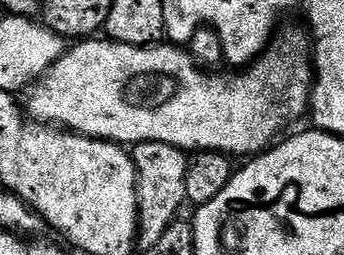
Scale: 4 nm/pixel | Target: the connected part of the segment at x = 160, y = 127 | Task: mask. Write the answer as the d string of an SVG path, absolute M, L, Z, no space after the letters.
M297 26L291 30L282 32L272 37L266 50L255 59L250 66L233 78L226 78L222 72L208 72L194 61L186 49L175 44L156 44L154 46L130 46L110 40L83 40L72 45L63 58L57 62L46 76L39 79L38 83L30 87L26 95L25 110L34 121L44 124L54 124L56 127L69 130L77 134L86 134L89 138L104 138L106 142L120 144L138 144L140 142L164 142L173 144L184 152L198 152L200 150L217 150L221 154L236 156L235 154L247 154L246 156L258 156L268 149L280 137L279 133L290 124L294 118L299 118L308 113L311 104L311 92L313 89L313 42L308 31Z

